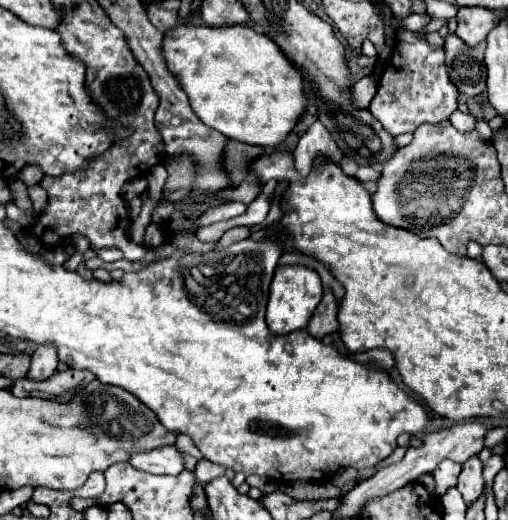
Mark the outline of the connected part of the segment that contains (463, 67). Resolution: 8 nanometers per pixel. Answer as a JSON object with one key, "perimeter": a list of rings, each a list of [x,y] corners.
{"perimeter":[[[454,34],[444,38],[450,80],[458,86],[458,94],[464,98],[474,98],[486,90],[486,64],[482,62],[484,48],[486,42],[478,46],[466,46]]]}

